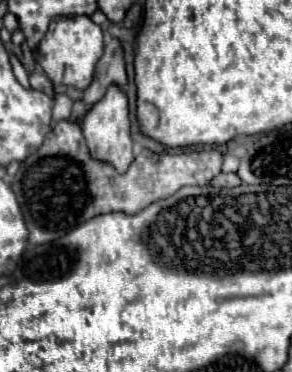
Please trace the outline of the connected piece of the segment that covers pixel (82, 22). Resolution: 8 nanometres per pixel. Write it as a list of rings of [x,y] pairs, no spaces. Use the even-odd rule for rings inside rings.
[[[88,16],[56,18],[50,22],[46,36],[40,40],[36,48],[36,64],[54,84],[74,86],[78,90],[84,90],[90,86],[94,78],[94,66],[100,60],[102,52],[104,52],[102,30]]]

